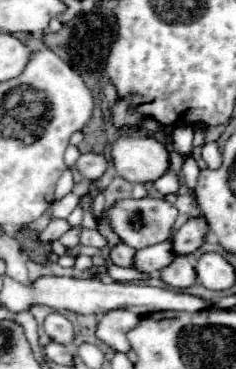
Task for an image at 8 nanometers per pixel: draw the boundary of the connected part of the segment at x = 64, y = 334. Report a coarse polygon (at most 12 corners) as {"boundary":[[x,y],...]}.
{"boundary":[[52,312],[44,330],[54,342],[72,344],[74,328],[66,316]]}

